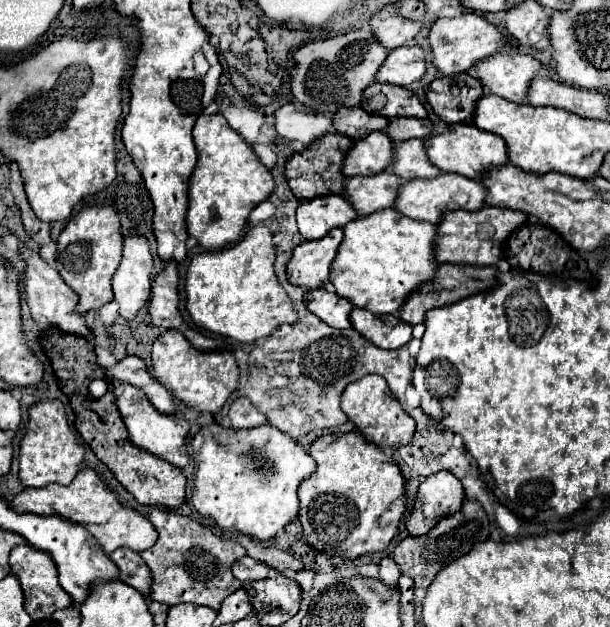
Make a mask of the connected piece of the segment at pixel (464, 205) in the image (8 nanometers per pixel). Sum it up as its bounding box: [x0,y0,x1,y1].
[396,174,486,224]

